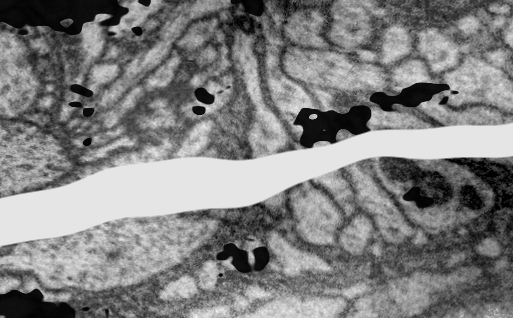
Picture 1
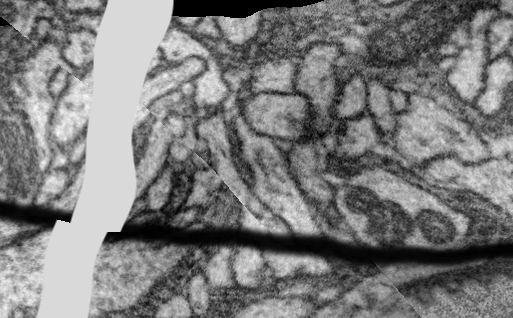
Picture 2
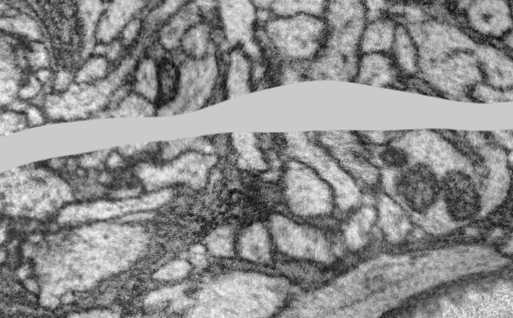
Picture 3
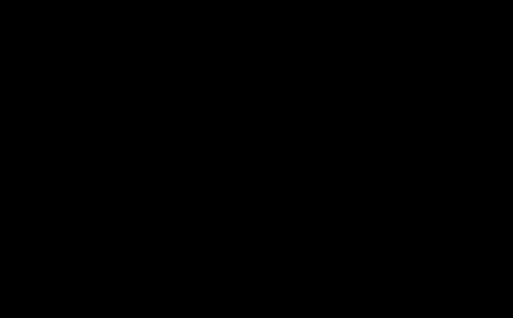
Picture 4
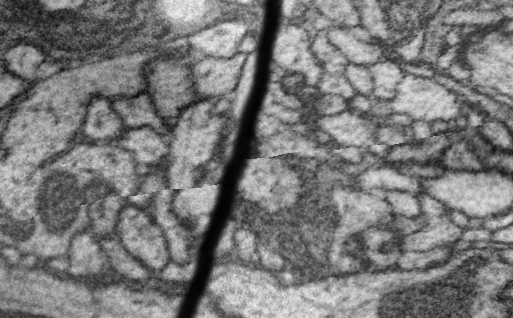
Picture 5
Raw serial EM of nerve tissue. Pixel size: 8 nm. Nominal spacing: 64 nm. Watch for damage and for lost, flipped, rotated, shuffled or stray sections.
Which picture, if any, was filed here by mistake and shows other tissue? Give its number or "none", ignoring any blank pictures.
none

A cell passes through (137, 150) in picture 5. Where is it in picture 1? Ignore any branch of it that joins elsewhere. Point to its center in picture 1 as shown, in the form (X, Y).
(412, 74)

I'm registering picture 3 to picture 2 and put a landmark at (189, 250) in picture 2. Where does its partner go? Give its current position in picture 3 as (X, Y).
(186, 226)

